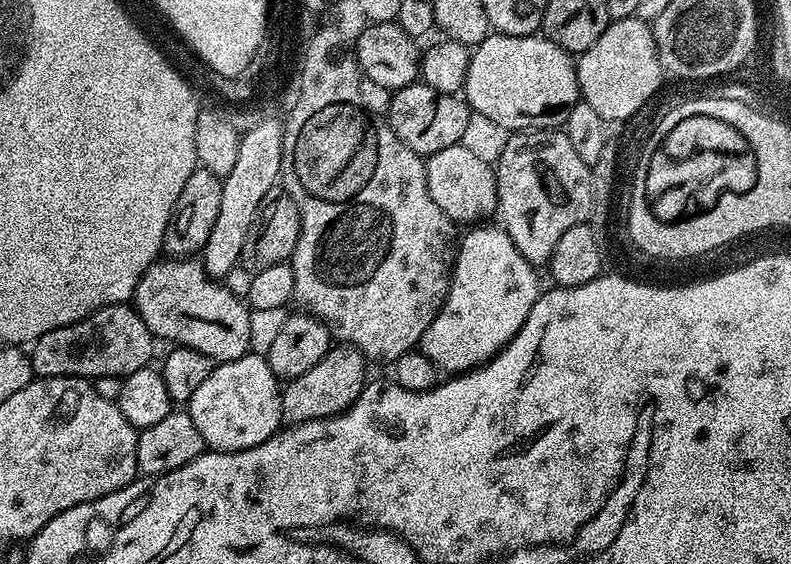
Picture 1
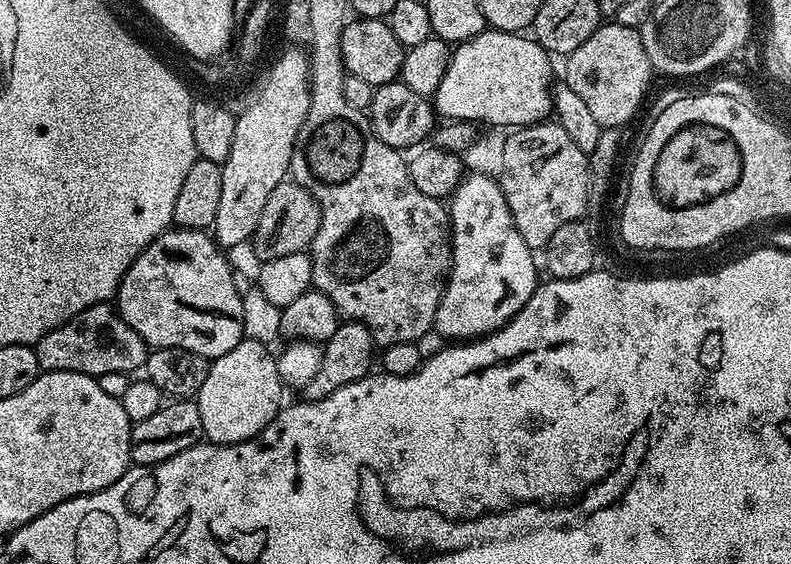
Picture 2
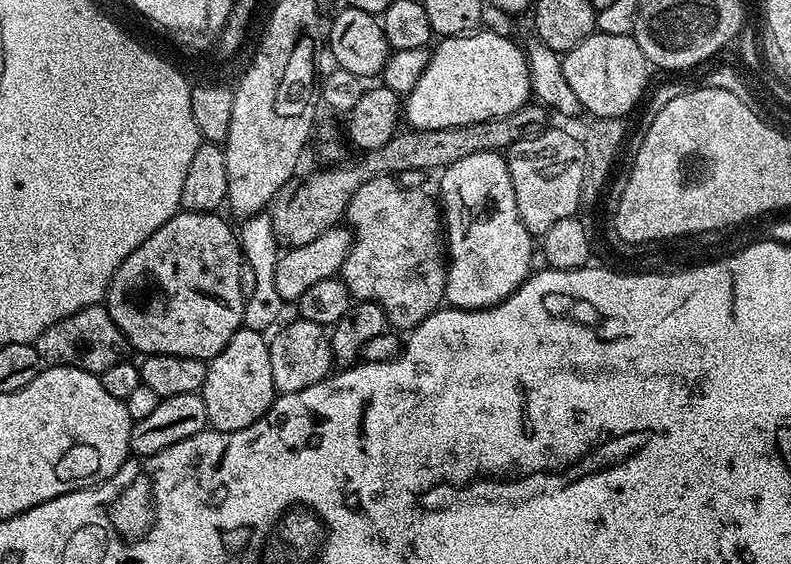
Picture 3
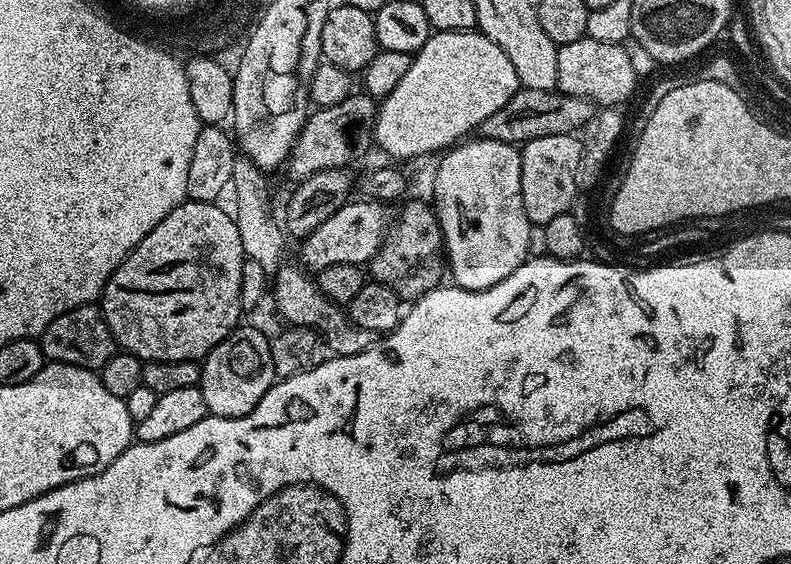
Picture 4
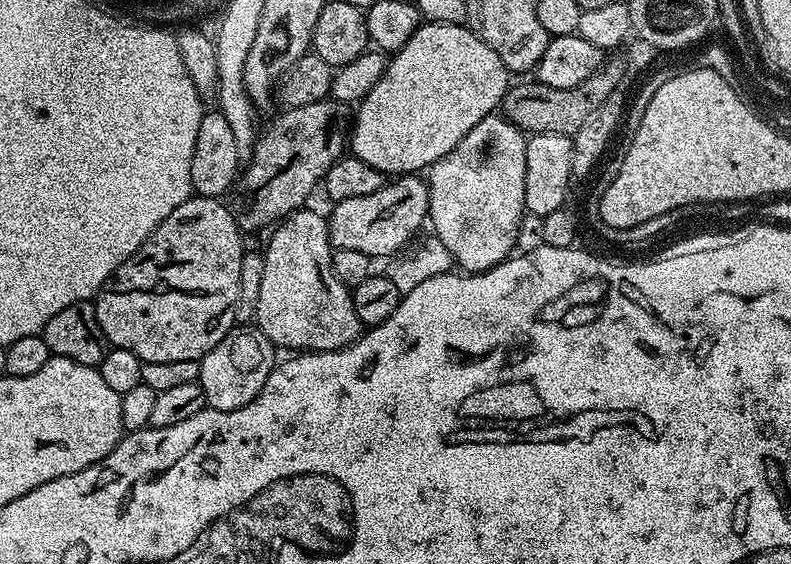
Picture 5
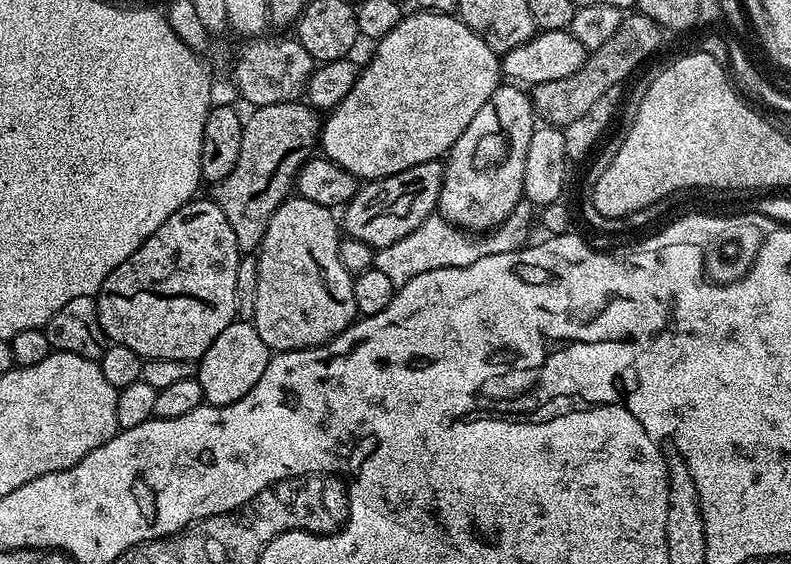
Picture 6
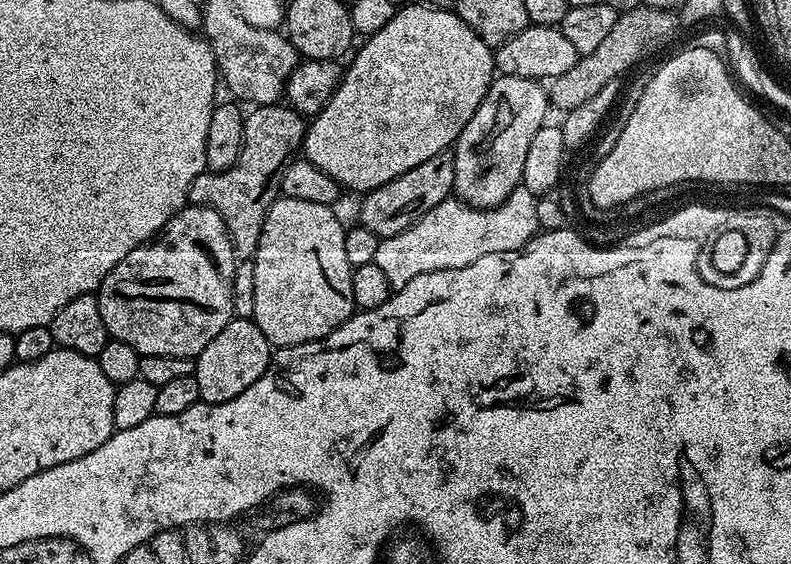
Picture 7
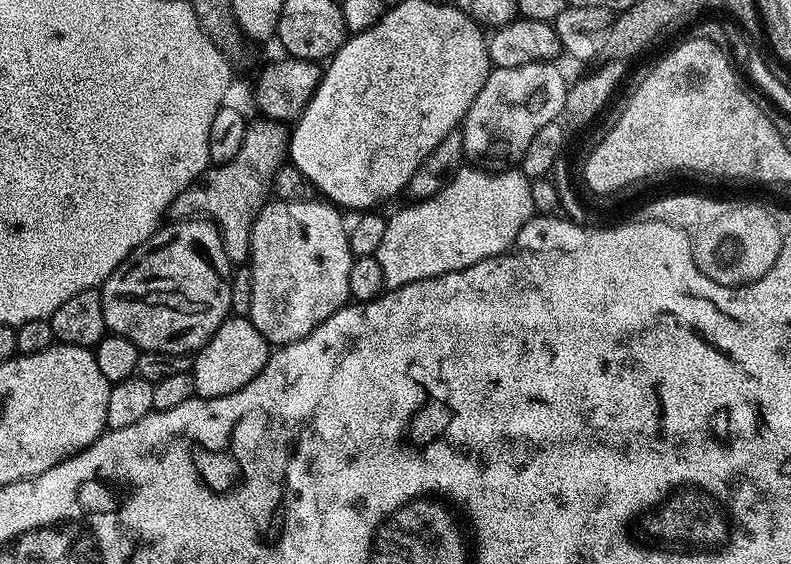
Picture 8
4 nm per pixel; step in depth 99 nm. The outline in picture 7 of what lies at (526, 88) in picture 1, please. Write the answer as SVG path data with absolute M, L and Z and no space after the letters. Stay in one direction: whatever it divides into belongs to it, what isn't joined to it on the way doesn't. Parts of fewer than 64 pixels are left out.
M424 2L408 4L405 8L403 5L394 14L394 18L390 18L390 22L386 22L386 26L382 26L382 30L378 30L378 34L367 37L361 44L364 45L360 49L358 49L359 47L355 49L357 52L356 57L352 60L352 65L343 69L340 84L334 90L328 103L315 116L311 117L304 133L302 145L303 155L311 164L318 166L323 172L328 172L330 178L334 178L341 189L353 188L357 194L374 190L378 186L406 174L414 166L422 166L422 162L434 158L434 154L449 151L462 134L462 130L466 130L466 122L470 122L470 118L474 118L474 110L478 110L482 98L486 98L488 87L492 85L494 79L494 52L489 44L462 17L456 15L455 11L429 8Z

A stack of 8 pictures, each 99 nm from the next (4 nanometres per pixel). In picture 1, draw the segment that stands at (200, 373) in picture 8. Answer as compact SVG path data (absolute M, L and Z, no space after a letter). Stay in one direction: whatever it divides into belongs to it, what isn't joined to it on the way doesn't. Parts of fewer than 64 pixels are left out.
M249 354L237 360L225 360L213 367L210 378L194 390L186 410L198 426L205 445L214 452L237 452L250 450L266 442L275 432L280 431L281 381L270 370L263 355Z

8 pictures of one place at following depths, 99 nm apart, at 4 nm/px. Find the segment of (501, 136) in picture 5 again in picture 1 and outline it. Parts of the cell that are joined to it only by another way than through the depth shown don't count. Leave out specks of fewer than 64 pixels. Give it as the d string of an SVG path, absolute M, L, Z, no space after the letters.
M482 226L469 227L465 236L463 233L452 269L452 285L448 288L448 296L418 345L419 351L430 358L439 371L448 372L446 374L459 375L492 360L525 324L536 297L542 291L542 285L536 281L537 269L529 260L522 258L522 254L518 254L514 242L510 242L503 227L478 227Z

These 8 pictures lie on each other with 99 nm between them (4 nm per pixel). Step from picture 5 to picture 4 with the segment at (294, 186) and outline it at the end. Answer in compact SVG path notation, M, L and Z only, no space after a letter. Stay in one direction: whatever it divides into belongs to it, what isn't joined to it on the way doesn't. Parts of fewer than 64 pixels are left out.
M353 94L347 96L342 102L338 102L338 106L330 106L329 108L316 108L309 115L308 121L302 126L302 130L298 134L298 138L292 147L292 155L286 161L286 169L295 178L303 178L310 174L318 174L322 170L330 170L331 168L347 169L348 164L352 164L364 151L374 144L374 125L376 123L377 101L367 94Z

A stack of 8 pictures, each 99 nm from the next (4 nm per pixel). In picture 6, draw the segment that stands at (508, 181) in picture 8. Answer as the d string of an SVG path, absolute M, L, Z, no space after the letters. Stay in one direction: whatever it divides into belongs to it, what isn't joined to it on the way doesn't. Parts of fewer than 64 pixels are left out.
M521 198L518 206L514 206L514 210L500 223L499 228L493 229L489 234L481 235L477 239L480 241L475 244L472 241L475 239L471 235L449 223L443 216L433 214L422 222L422 226L410 230L406 238L398 238L394 246L379 249L374 256L374 266L382 270L382 274L388 275L395 288L401 288L406 282L410 282L410 278L418 278L418 274L426 274L426 270L461 268L470 266L470 262L478 262L480 256L517 252L529 243L528 235L532 232L532 220L534 224L533 205Z

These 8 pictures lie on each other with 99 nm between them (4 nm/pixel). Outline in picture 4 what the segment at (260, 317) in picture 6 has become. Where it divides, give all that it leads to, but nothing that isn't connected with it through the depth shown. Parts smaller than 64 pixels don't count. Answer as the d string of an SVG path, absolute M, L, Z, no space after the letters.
M285 263L280 271L275 273L276 285L273 283L270 288L270 296L276 299L276 308L280 311L281 318L285 320L284 324L312 328L319 332L328 344L329 353L338 356L362 354L362 350L371 347L374 343L374 334L352 323L347 311L341 305L335 304L303 267L293 264Z

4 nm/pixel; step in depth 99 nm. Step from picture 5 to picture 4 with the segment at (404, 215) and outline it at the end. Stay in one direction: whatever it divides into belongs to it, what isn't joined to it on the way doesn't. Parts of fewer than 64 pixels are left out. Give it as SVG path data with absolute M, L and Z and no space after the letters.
M367 198L349 199L322 226L315 228L309 236L303 237L304 246L300 250L299 263L313 273L321 272L326 266L340 266L342 264L367 265L376 257L388 235L390 216L388 220L387 203Z

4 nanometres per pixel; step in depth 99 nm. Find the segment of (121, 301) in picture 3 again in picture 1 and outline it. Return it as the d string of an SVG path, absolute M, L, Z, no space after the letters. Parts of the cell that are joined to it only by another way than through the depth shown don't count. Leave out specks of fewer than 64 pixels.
M160 258L152 264L136 287L134 307L142 322L157 341L172 340L173 345L193 348L214 362L237 360L250 352L250 309L243 299L235 297L223 283L206 274L203 263L196 258Z

